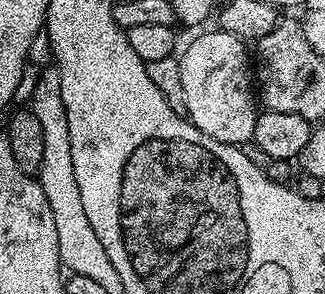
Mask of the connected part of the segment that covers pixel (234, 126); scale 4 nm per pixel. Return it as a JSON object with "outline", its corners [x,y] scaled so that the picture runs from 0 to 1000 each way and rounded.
{"outline":[[[655,99],[615,119],[551,190],[560,289],[572,313],[575,401],[658,480],[748,493],[775,473],[794,388],[782,241],[754,136]]]}

